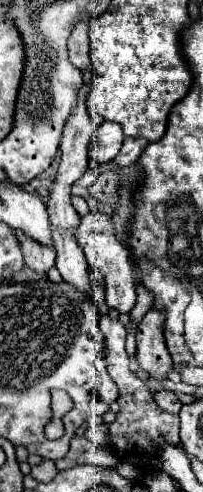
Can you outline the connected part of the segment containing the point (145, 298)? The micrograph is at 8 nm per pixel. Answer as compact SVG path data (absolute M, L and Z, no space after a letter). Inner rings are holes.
M138 284L138 302L136 302L136 306L132 308L132 322L126 326L128 332L136 332L136 324L140 322L142 314L152 308L152 304L154 304L154 294L152 294L146 286Z

